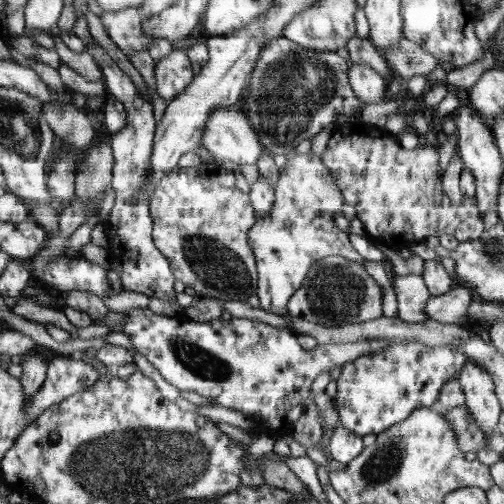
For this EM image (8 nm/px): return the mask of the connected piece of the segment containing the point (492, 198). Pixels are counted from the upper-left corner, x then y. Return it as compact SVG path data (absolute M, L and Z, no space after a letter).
M462 106L454 113L459 132L457 154L464 168L468 168L476 180L476 200L478 200L481 218L486 212L496 209L499 203L500 186L503 185L502 156L499 147L494 144L495 136L482 124L481 116L471 107Z

